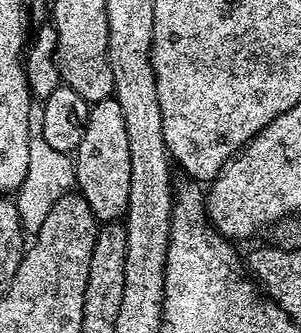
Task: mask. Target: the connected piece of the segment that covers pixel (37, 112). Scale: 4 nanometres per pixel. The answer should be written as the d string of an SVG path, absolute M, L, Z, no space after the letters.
M31 103L28 110L28 134L28 174L24 174L24 182L18 188L16 203L23 233L37 234L40 226L44 226L44 218L48 218L48 210L52 210L58 199L75 187L76 181L73 159L67 153L52 150L52 146L44 142L44 110L41 103Z

